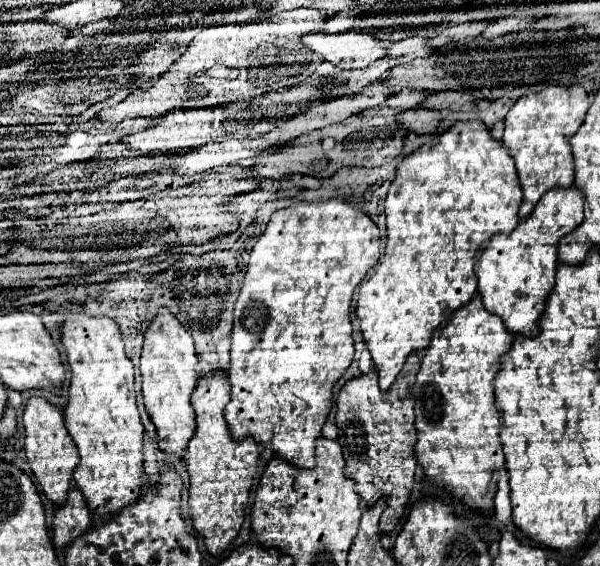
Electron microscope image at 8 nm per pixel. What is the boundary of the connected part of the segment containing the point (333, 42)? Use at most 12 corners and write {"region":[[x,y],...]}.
{"region":[[363,30],[309,34],[337,68],[367,68],[387,46]]}

